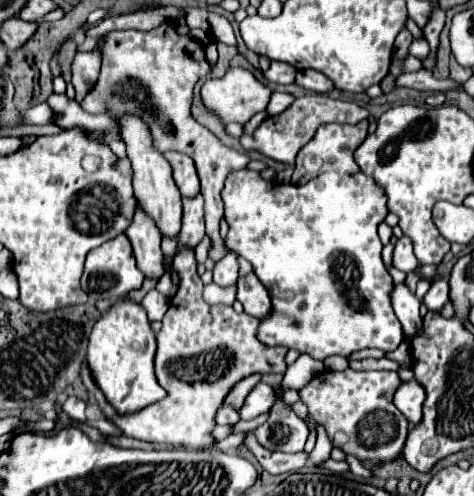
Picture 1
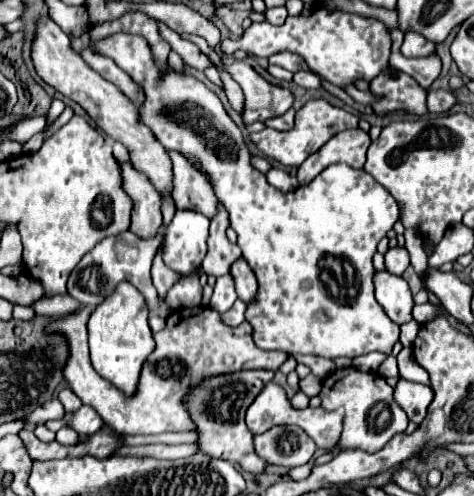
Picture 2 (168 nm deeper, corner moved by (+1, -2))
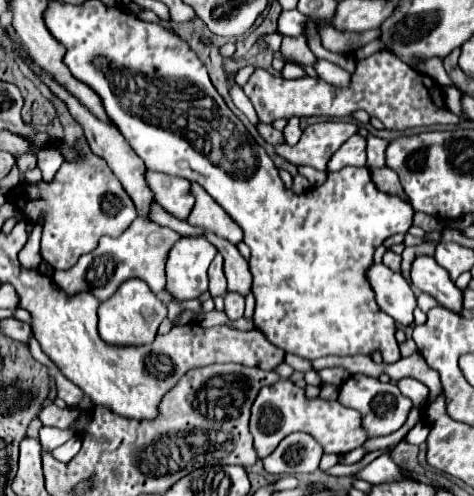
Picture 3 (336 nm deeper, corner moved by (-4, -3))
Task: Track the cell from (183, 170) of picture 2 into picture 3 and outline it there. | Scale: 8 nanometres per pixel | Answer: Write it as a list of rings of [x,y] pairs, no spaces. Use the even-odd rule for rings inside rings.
[[[193,184],[193,196],[197,202],[187,218],[189,224],[205,228],[217,236],[223,236],[231,244],[239,244],[243,240],[241,228],[229,218],[227,212],[223,212],[219,204],[215,204],[213,198],[207,196],[207,192],[199,184]]]

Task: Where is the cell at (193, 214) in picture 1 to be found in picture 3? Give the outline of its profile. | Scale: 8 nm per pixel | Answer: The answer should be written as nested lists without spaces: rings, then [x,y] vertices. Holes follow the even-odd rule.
[[[181,238],[167,260],[167,284],[165,292],[177,300],[199,298],[207,292],[207,268],[217,250],[207,238]]]

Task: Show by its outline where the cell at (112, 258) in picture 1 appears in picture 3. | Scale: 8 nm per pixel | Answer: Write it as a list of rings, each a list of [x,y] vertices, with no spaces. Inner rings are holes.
[[[135,218],[133,224],[127,228],[127,232],[121,234],[121,238],[111,238],[103,236],[99,240],[99,246],[83,254],[79,262],[65,272],[55,272],[53,280],[67,292],[67,294],[77,294],[77,292],[91,292],[99,302],[105,302],[121,282],[129,278],[141,278],[149,284],[149,288],[159,294],[165,288],[165,262],[169,248],[179,240],[181,236],[173,232],[171,228],[153,224],[147,218]]]

